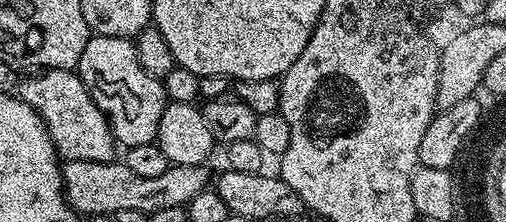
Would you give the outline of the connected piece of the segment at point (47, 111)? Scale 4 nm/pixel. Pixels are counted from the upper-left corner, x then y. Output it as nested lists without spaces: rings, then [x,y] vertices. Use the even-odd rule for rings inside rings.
[[[48,68],[27,76],[30,77],[16,89],[17,95],[28,106],[32,106],[36,114],[40,114],[54,148],[63,161],[108,162],[115,159],[114,131],[100,106],[96,106],[92,94],[88,94],[77,71],[69,68]]]

